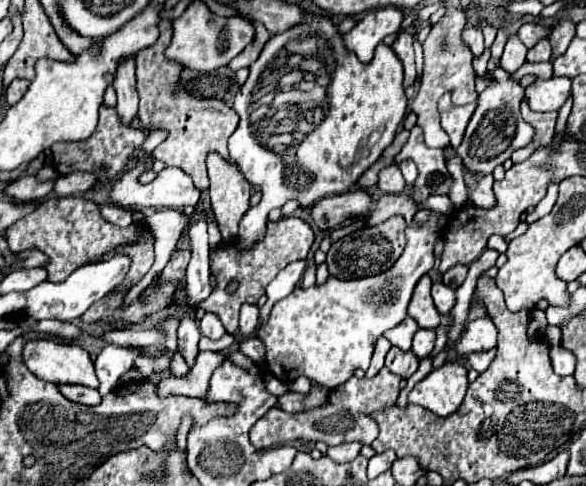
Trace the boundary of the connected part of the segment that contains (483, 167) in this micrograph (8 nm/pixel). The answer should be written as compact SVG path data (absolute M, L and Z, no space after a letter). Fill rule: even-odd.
M496 67L492 75L496 77L498 83L492 85L492 87L486 87L486 89L480 93L480 97L478 97L478 107L476 107L476 111L474 111L470 123L468 123L468 129L466 129L466 133L464 133L464 139L462 139L460 147L456 149L456 153L458 153L458 155L462 157L462 161L464 161L464 167L466 167L470 173L482 175L482 177L484 177L484 175L492 175L494 167L496 167L496 165L502 165L502 163L510 157L510 153L512 153L514 149L526 147L526 145L530 143L530 139L534 139L534 127L532 127L530 123L526 123L526 121L522 119L522 115L520 115L520 101L522 101L526 89L524 89L520 83L516 83L502 67ZM484 137L486 137L486 139L496 139L496 137L506 139L506 137L508 137L508 139L510 139L510 145L508 145L508 149L506 149L502 155L492 157L492 159L484 159Z

